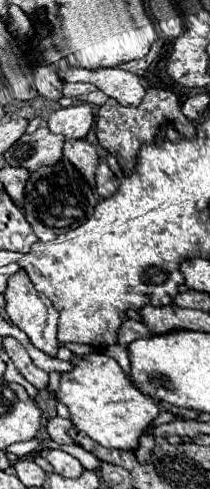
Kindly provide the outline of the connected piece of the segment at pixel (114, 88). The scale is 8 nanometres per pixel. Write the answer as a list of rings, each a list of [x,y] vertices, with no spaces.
[[[63,61],[61,69],[59,69],[59,77],[67,83],[71,83],[71,81],[73,83],[75,81],[93,83],[97,89],[101,89],[105,95],[117,99],[125,107],[137,107],[145,95],[139,77],[135,73],[123,71],[119,67],[89,71],[89,69],[73,69]]]

